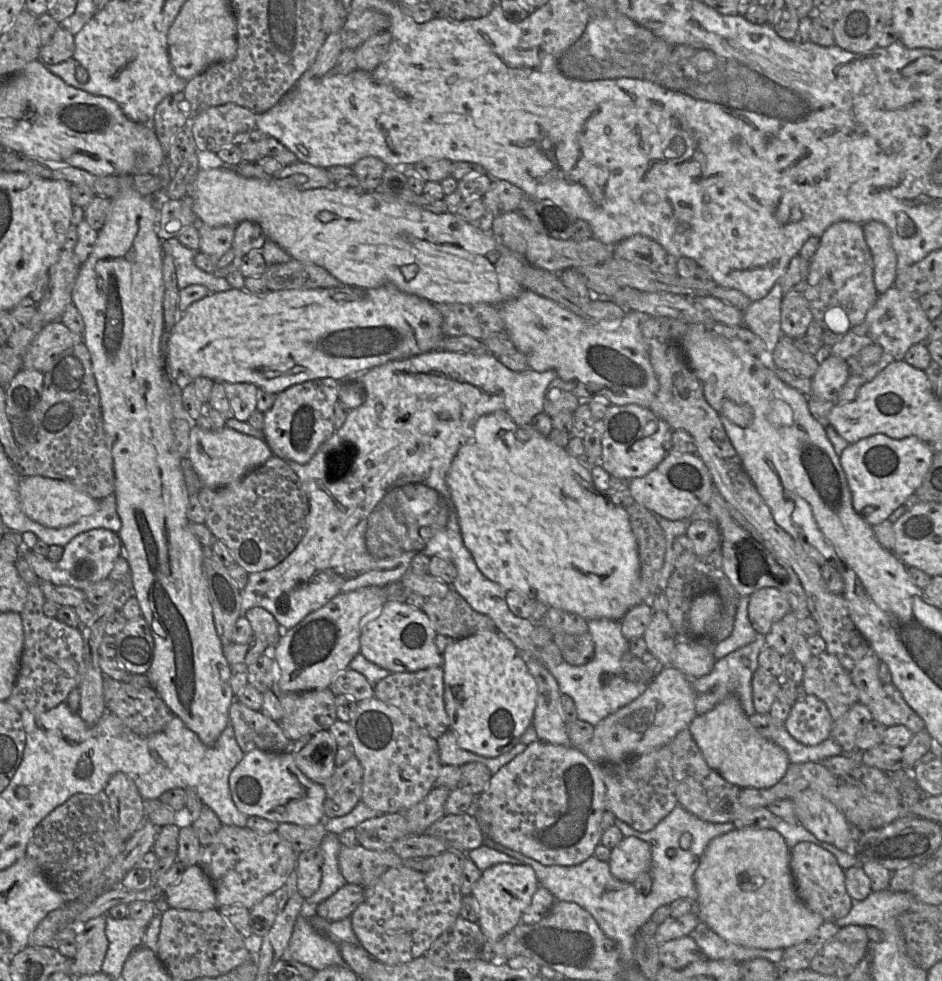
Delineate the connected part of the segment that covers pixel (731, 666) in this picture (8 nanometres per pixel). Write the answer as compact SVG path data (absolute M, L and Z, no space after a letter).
M759 636L750 644L718 659L715 662L713 670L709 674L691 679L691 685L697 693L696 697L698 700L703 697L703 693L704 698L707 697L705 700L705 713L713 709L729 695L736 695L739 698L741 706L747 716L750 717L756 713L752 698L752 677L759 667L759 654L766 646L767 644L764 636Z

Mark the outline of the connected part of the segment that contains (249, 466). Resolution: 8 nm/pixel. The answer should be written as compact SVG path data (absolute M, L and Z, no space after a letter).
M192 424L190 429L188 462L199 477L202 486L207 488L216 489L229 485L263 465L273 455L264 439L240 433L226 426L206 431Z

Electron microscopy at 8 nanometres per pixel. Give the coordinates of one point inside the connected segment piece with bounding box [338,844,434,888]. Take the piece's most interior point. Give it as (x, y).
(358, 865)

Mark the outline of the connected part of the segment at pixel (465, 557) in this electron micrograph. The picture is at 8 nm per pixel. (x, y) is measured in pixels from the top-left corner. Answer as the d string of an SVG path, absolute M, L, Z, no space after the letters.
M431 351L417 356L391 361L379 367L372 368L360 375L360 383L364 386L366 399L364 403L350 411L345 424L326 440L310 459L308 463L300 464L295 461L285 460L291 469L300 478L308 495L310 513L308 515L308 526L305 534L297 547L277 566L248 575L248 582L240 591L241 615L253 607L262 607L270 612L276 619L282 630L289 630L296 626L311 612L324 606L329 600L338 594L354 591L367 586L386 586L391 583L400 583L403 575L410 570L410 563L414 556L423 554L428 557L438 556L451 561L456 569L457 576L451 587L458 592L469 605L477 612L488 616L494 623L496 631L503 633L523 654L532 654L539 659L540 648L532 641L531 633L535 622L530 618L525 619L514 615L509 609L505 594L506 590L498 583L486 578L478 569L471 553L465 547L460 533L457 512L447 485L447 474L450 464L457 453L460 445L471 433L475 422L482 416L496 412L506 412L517 424L531 425L532 418L544 411L544 395L549 384L557 378L557 373L550 369L537 372L527 368L521 372L515 372L502 365L497 357L492 354L471 355L451 351Z

